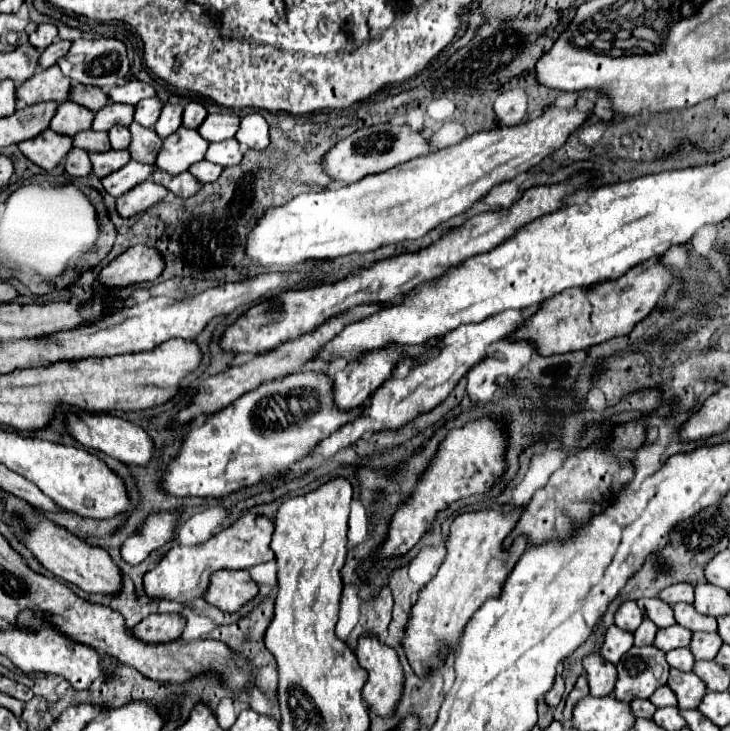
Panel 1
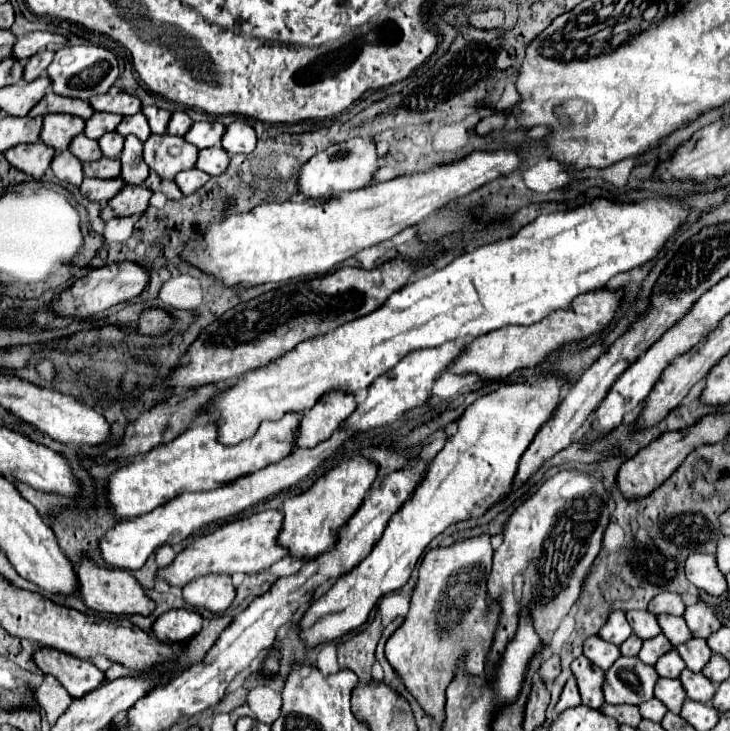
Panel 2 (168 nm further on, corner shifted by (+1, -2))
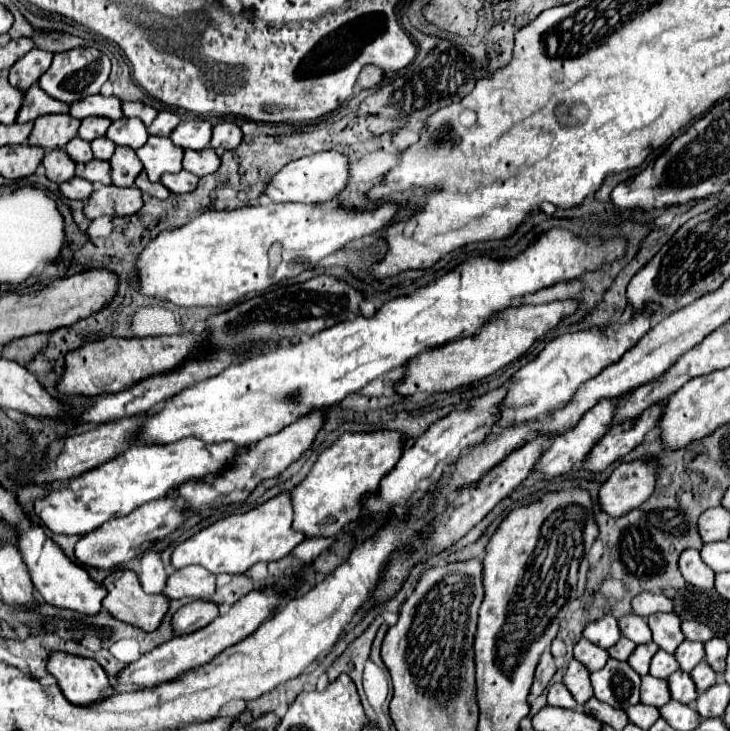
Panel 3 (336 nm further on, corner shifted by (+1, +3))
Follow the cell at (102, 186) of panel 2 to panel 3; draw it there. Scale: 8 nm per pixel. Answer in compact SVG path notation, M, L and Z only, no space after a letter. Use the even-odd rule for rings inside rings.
M77 176L69 182L63 182L59 188L61 188L61 194L71 200L87 200L93 194L93 184L89 184L89 180L77 178Z

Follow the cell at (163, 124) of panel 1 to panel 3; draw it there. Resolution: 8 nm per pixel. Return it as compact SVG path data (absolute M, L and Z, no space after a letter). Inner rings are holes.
M125 102L123 104L123 114L125 116L137 116L137 118L143 120L145 126L149 126L157 118L159 110L149 106L149 104L145 104L145 102Z

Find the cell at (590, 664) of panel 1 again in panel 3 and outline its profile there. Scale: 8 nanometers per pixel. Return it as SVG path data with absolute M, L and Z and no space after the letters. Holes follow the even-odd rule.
M571 660L569 668L563 676L563 684L569 688L579 706L583 706L589 698L593 698L593 686L589 680L589 670L579 660Z

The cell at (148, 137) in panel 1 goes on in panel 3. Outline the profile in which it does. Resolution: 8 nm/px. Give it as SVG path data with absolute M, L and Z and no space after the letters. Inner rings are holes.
M117 146L111 156L111 180L117 186L133 186L137 174L143 170L141 160L129 146Z

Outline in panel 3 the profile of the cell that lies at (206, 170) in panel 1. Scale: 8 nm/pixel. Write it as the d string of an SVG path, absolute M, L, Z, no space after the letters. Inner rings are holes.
M181 170L177 174L165 174L161 176L161 184L165 184L173 194L185 194L185 192L193 192L197 188L199 176Z

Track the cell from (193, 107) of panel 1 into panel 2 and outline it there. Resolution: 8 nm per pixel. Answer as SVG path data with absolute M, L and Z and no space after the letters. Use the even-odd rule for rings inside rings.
M177 111L177 113L173 113L173 115L171 115L171 119L169 119L167 133L169 133L169 135L185 135L185 133L189 131L191 123L193 123L193 121L189 119L189 115L187 115L187 113Z

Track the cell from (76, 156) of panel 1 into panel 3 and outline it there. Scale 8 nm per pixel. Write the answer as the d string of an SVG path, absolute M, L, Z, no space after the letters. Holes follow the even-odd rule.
M51 150L45 158L43 158L43 166L45 166L45 176L57 184L67 182L75 176L75 162L67 156L65 150Z

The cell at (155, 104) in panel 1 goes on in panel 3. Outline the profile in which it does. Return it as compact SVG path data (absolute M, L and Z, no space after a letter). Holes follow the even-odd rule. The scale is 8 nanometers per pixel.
M121 118L121 120L113 120L107 132L107 138L113 140L117 146L131 146L137 150L145 144L145 140L149 138L149 132L141 120Z

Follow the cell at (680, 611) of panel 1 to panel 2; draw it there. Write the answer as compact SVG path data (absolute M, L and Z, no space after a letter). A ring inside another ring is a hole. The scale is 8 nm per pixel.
M663 613L663 615L657 617L657 621L661 623L661 633L669 639L669 643L673 647L677 647L677 645L681 645L681 643L691 639L691 631L689 631L689 627L687 627L683 617L675 617L675 615Z

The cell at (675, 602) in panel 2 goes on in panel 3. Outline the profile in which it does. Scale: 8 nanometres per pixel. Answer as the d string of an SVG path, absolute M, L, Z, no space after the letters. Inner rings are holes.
M641 592L637 598L631 602L633 612L639 616L651 616L657 612L673 612L673 600L667 598L665 594L651 594L651 592Z

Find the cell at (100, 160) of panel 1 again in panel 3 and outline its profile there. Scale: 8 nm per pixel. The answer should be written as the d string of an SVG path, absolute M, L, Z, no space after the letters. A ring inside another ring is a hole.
M93 158L87 164L77 164L77 176L85 178L93 184L109 184L111 182L111 164L107 160Z

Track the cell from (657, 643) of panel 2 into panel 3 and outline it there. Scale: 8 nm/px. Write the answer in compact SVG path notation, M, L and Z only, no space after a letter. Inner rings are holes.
M647 642L647 644L641 644L635 648L635 652L629 656L629 664L641 674L645 676L649 672L649 662L653 658L653 654L657 652L657 644L655 642Z

